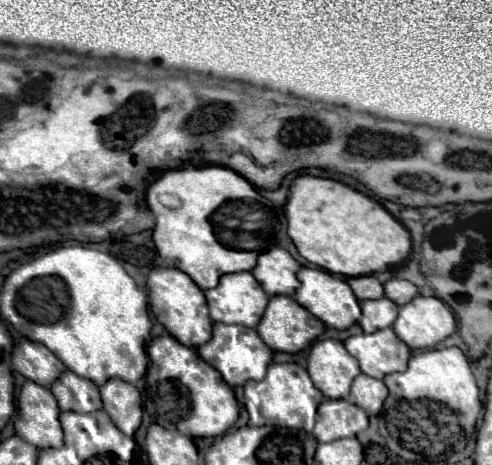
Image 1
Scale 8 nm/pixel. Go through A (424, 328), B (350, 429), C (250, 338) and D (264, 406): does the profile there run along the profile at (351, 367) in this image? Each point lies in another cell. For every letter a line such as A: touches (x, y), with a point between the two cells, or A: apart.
A: apart
B: touches (335, 398)
C: apart
D: touches (313, 382)

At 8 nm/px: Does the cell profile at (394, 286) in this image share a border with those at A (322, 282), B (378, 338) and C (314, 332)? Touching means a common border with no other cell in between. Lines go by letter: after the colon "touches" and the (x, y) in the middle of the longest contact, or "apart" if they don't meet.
A: apart
B: apart
C: apart

